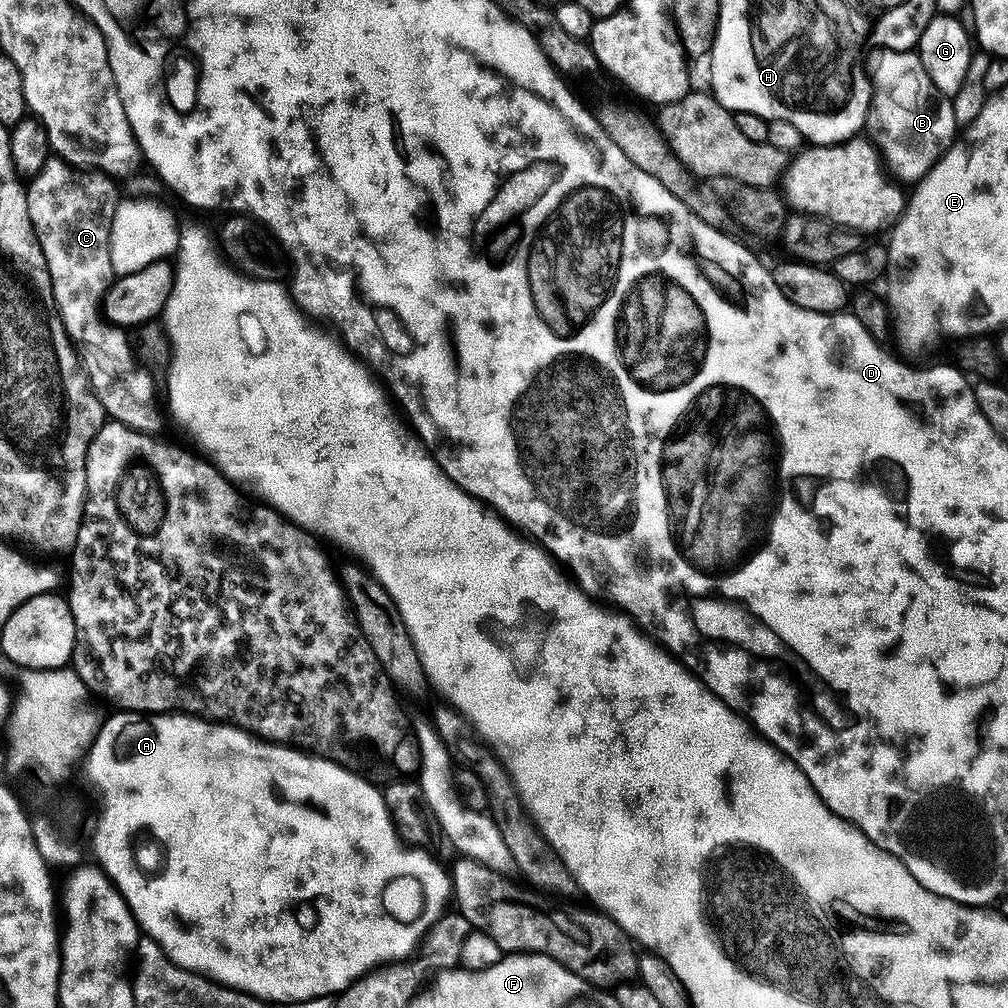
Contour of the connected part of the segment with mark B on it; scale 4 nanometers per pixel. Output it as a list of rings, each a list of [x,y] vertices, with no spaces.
[[[884,50],[879,53],[876,65],[871,65],[872,101],[868,107],[866,136],[876,145],[887,171],[897,181],[915,182],[923,178],[943,156],[946,149],[957,139],[958,125],[954,118],[954,106],[949,97],[943,96],[930,82],[930,74],[926,74],[926,66],[922,66],[919,55],[912,50]]]

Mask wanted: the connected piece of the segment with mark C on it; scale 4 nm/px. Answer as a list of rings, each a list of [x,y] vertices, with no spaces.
[[[50,158],[44,168],[27,185],[28,209],[30,222],[34,226],[34,234],[38,238],[38,246],[42,246],[42,254],[46,258],[46,266],[52,279],[52,293],[56,309],[60,312],[62,326],[71,338],[73,345],[82,357],[84,371],[102,402],[105,413],[119,424],[124,424],[133,432],[159,433],[164,424],[164,416],[152,399],[156,396],[156,384],[147,367],[138,365],[138,356],[134,344],[128,341],[129,333],[125,329],[109,324],[102,315],[101,304],[111,286],[114,273],[110,262],[110,230],[114,222],[114,214],[118,203],[116,196],[117,181],[97,171],[79,170],[59,158]]]

